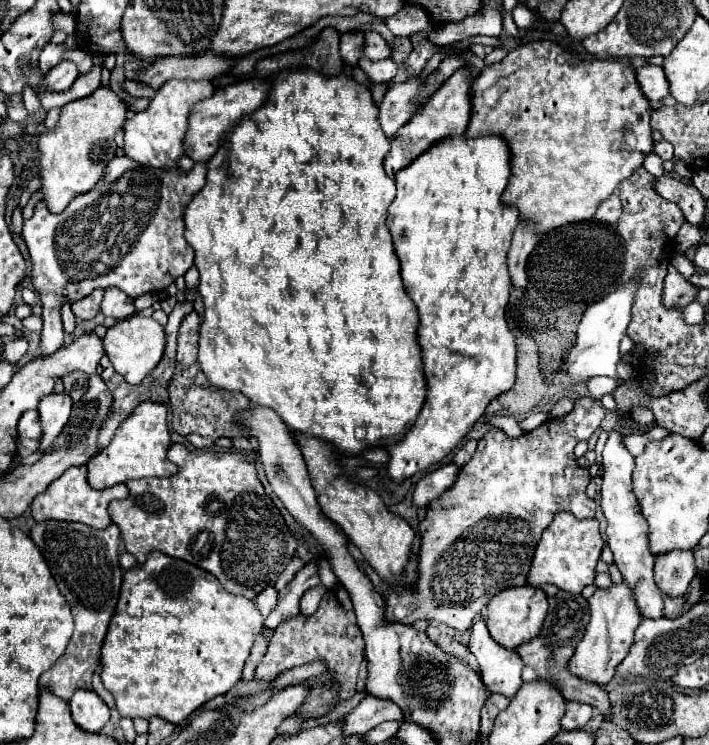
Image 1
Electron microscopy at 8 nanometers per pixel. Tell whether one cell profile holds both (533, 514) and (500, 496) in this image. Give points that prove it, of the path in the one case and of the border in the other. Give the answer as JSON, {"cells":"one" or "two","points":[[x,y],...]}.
{"cells":"one","points":[[528,515]]}

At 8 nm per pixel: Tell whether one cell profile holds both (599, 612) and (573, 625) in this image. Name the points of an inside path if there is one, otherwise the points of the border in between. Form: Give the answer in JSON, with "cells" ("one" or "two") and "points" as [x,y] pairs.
{"cells":"two","points":[[587,600],[590,607],[590,621],[582,641],[578,644],[574,655],[568,662],[567,671],[579,679],[606,689]]}

